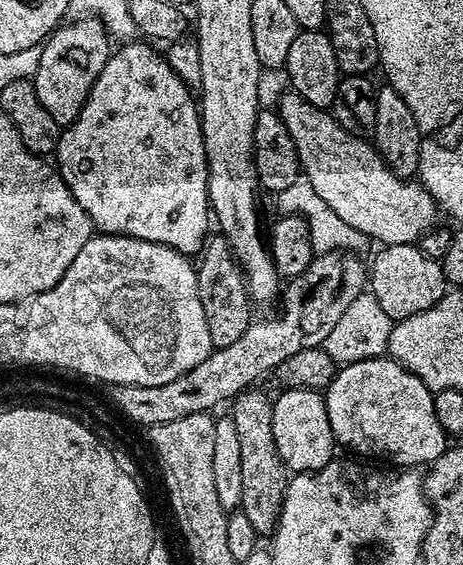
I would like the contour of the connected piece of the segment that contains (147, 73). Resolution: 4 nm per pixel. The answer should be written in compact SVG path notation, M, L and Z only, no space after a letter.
M139 41L140 43L128 43L111 52L102 69L98 73L98 81L90 89L90 97L82 105L80 115L70 126L59 132L54 152L55 162L64 184L70 189L70 193L82 205L82 209L90 217L93 228L97 232L106 235L129 235L142 241L154 241L174 249L178 253L189 257L199 256L203 251L206 240L209 238L208 219L210 223L210 204L208 201L208 158L204 148L204 134L200 128L200 109L193 92L180 80L180 75L170 67L167 58L155 51L157 48L151 42Z

